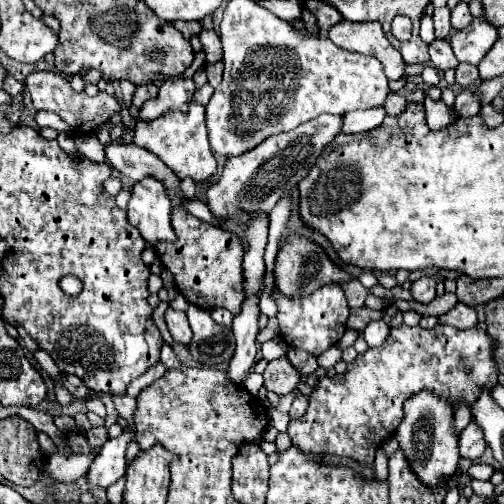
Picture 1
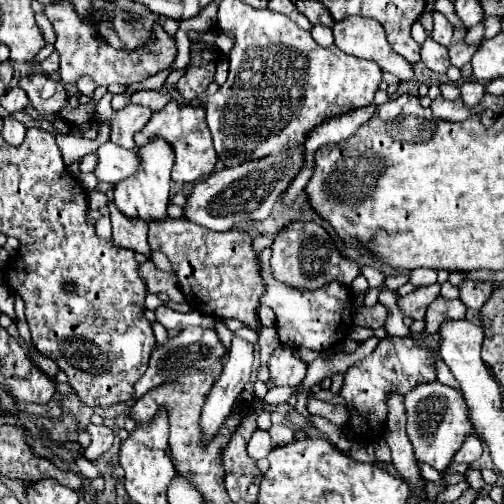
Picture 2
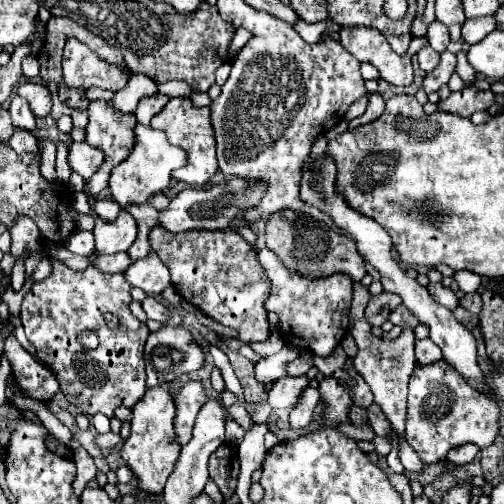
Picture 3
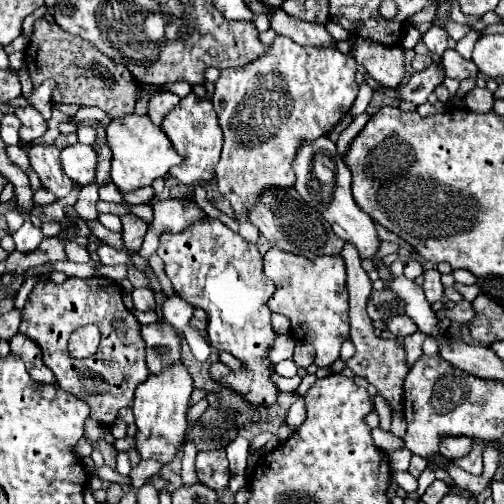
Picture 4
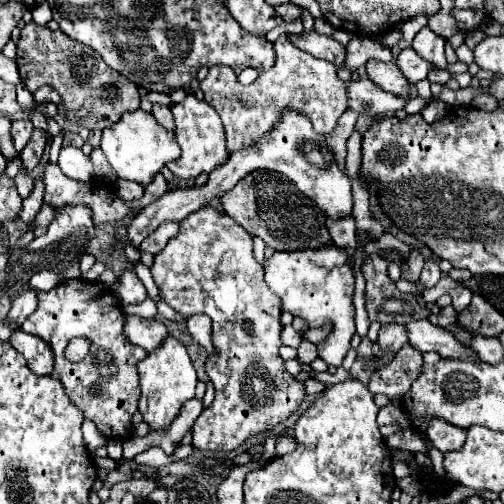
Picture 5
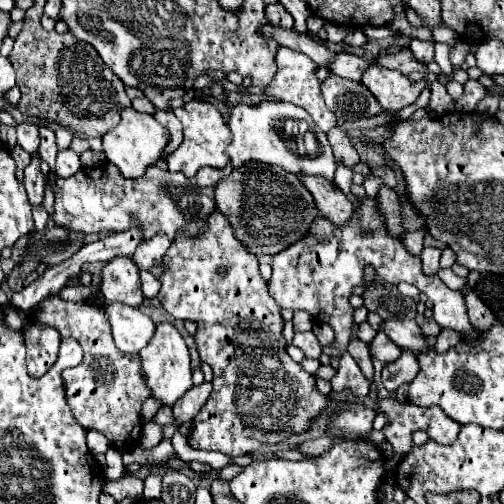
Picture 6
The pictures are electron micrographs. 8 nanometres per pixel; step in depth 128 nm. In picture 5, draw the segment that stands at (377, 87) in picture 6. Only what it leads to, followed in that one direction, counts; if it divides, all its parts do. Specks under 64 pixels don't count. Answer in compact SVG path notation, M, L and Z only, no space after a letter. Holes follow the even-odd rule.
M368 60L366 62L366 72L372 82L376 82L380 88L386 92L406 96L408 94L408 80L404 74L398 70L394 62L380 62L380 60Z

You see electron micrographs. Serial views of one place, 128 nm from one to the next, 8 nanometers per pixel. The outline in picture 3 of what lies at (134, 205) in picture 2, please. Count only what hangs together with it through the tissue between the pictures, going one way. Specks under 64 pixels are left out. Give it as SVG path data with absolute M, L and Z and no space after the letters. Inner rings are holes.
M136 126L136 146L130 152L130 156L126 160L122 160L118 166L112 168L110 174L110 192L114 202L118 202L120 206L128 206L128 204L146 204L150 200L150 196L164 192L170 184L170 172L174 168L184 166L186 160L186 152L182 148L172 146L164 132L154 130L150 126Z

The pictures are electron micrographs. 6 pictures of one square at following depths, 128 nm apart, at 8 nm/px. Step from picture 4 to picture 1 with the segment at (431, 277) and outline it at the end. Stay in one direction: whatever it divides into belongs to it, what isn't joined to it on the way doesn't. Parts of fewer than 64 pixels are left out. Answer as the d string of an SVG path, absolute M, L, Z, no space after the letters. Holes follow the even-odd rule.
M458 302L450 312L440 316L440 324L448 324L454 328L474 328L478 324L478 314L474 308Z

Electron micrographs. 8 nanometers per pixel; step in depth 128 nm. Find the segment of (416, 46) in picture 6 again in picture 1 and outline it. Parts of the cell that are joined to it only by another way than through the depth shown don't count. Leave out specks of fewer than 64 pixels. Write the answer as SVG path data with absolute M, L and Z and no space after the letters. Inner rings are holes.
M446 6L434 10L434 28L436 28L436 38L446 38L450 34L450 30L452 30L450 10Z

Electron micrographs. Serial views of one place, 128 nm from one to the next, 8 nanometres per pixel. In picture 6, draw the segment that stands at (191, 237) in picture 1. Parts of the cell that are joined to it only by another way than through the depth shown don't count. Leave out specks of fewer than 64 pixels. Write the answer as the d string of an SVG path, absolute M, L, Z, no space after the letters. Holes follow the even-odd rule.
M220 212L208 214L204 230L196 236L186 236L182 230L176 232L176 238L168 252L162 258L164 272L160 274L160 304L178 320L198 322L196 348L200 360L214 370L212 394L204 408L194 420L194 430L188 436L188 444L198 450L220 450L228 456L242 456L260 444L284 442L292 434L302 434L308 430L310 420L328 404L328 396L316 390L316 378L300 368L288 354L286 342L282 338L284 320L276 300L268 294L266 280L260 276L258 260L244 244L234 236L234 230L226 216ZM226 266L224 276L218 272ZM230 266L230 270L228 270Z

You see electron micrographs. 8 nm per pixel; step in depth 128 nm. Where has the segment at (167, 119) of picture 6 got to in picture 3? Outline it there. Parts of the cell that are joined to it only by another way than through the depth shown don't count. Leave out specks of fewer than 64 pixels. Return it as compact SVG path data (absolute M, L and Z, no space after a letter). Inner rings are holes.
M152 94L152 96L144 96L144 98L140 98L140 102L138 102L138 108L136 108L136 118L138 118L138 122L140 124L150 124L150 120L152 120L152 116L154 114L158 114L166 104L168 104L168 96L164 96L164 94Z

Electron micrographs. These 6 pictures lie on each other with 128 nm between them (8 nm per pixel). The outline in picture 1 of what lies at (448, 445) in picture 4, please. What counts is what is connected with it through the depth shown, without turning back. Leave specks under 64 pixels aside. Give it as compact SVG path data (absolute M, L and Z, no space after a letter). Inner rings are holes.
M472 420L460 434L460 456L462 458L480 458L484 454L486 442L484 442L484 432L482 428Z

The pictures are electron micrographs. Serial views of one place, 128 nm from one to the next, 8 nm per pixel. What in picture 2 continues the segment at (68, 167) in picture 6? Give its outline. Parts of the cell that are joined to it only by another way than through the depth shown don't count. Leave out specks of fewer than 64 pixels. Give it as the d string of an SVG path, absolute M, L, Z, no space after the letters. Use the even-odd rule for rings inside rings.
M106 142L98 148L96 156L100 162L94 172L96 172L98 180L102 180L102 182L118 184L118 182L126 180L128 176L136 174L140 168L138 148L126 150L114 142Z

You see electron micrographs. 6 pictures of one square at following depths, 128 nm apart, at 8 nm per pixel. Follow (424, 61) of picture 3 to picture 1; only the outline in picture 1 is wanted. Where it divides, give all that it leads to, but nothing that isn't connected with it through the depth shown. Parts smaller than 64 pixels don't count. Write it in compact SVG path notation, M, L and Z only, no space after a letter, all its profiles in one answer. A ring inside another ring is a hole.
M434 40L430 44L430 60L434 64L434 68L438 70L448 70L448 68L456 68L460 62L452 52L450 42L446 40Z

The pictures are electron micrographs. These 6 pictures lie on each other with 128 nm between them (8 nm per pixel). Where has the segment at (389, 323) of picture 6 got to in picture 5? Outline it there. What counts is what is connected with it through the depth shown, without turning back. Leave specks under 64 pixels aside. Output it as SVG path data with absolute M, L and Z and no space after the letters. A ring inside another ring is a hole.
M418 320L408 324L408 342L420 352L436 352L442 358L466 360L466 362L482 362L480 356L468 346L464 346L452 332L446 328L434 326L428 320Z

